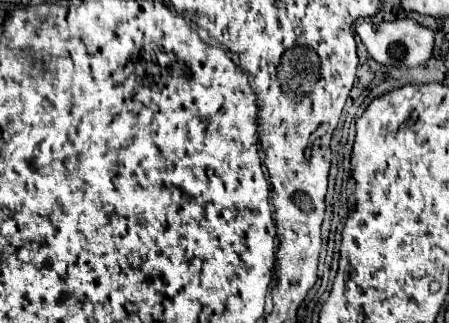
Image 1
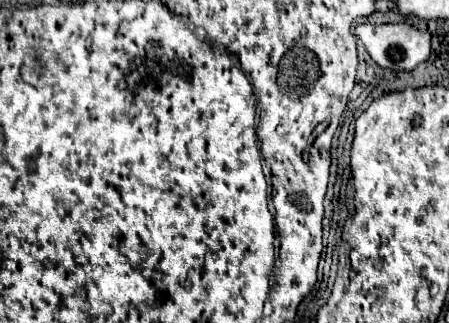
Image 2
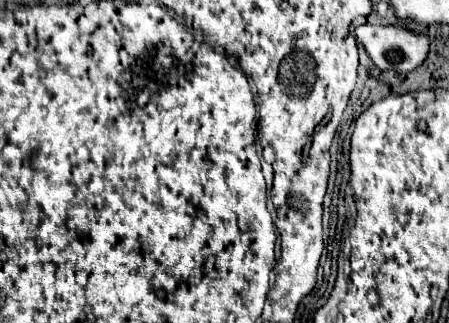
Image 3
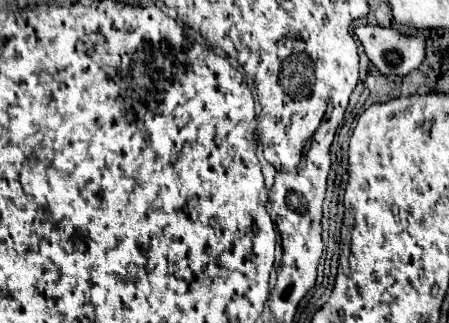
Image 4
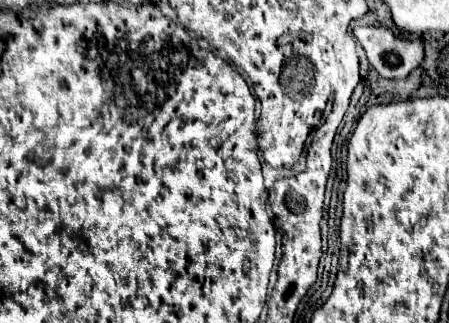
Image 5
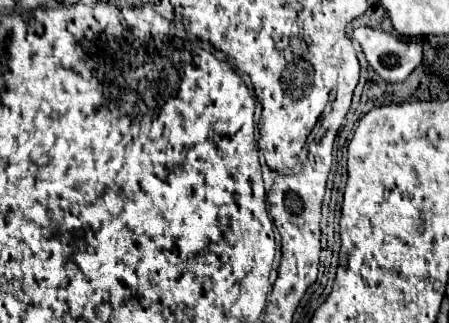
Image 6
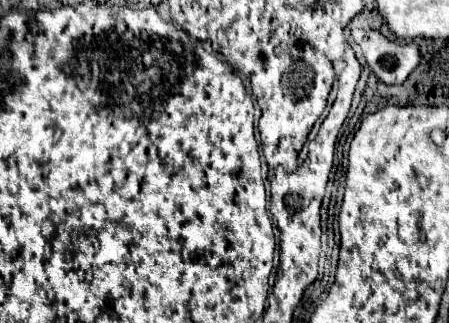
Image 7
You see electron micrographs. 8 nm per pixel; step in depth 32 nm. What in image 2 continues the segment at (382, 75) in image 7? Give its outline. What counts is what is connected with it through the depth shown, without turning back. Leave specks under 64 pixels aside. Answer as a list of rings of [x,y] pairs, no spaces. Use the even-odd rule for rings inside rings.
[[[398,22],[398,24],[358,24],[356,26],[356,36],[362,40],[366,46],[368,54],[372,60],[390,70],[412,70],[418,64],[426,62],[430,52],[432,52],[432,34],[428,30],[418,30],[408,22]]]

